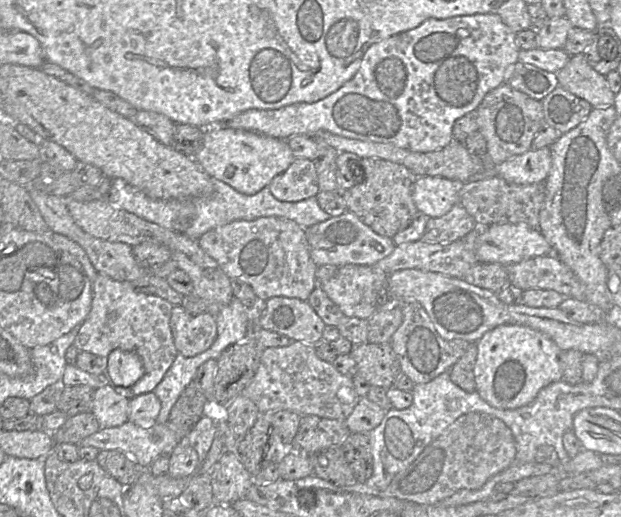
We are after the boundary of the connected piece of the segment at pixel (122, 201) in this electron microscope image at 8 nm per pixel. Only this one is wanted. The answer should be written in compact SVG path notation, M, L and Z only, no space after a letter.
M113 178L108 201L114 208L133 213L166 229L184 233L196 241L207 231L236 220L251 221L260 217L275 216L292 220L301 228L308 228L330 218L330 215L319 206L315 196L301 201L288 202L276 199L268 186L255 194L246 195L218 179L212 178L212 183L214 192L209 196L163 200L148 197L122 178Z

